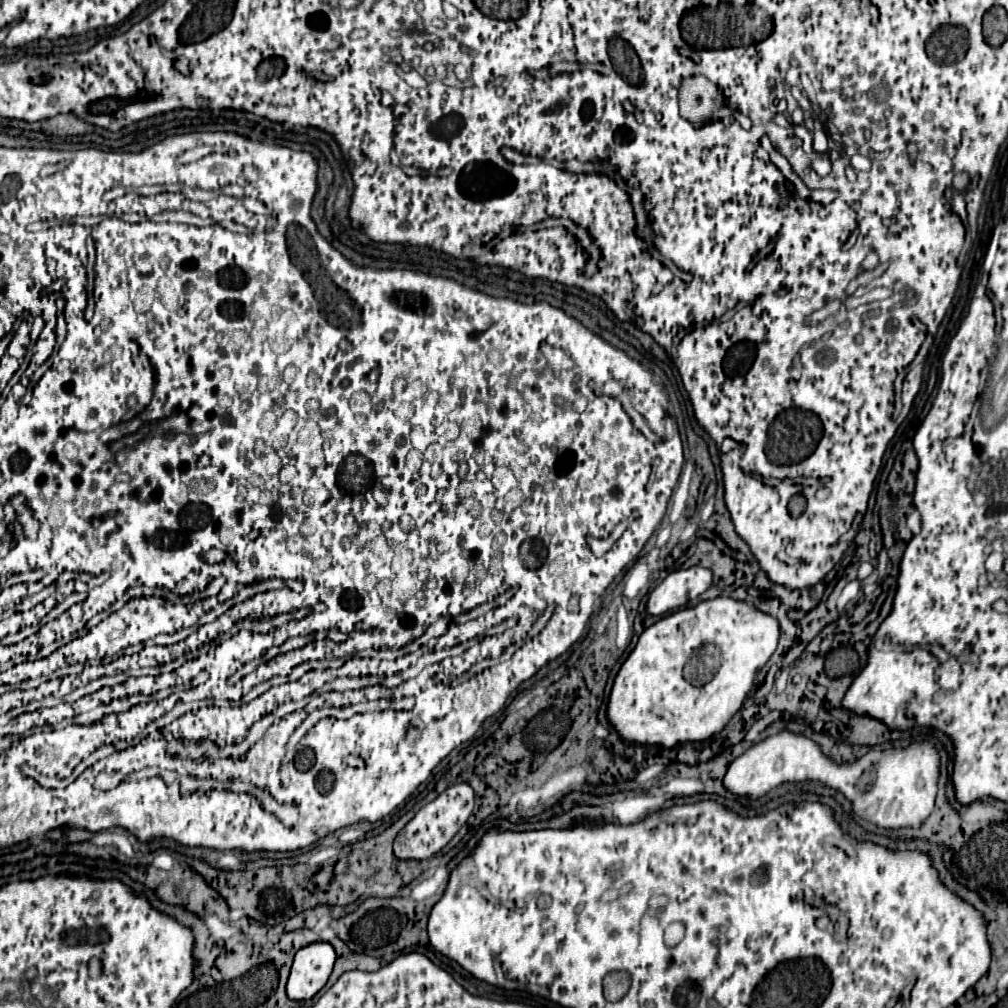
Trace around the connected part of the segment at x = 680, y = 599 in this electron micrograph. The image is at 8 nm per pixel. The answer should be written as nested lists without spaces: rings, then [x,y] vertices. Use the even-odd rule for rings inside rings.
[[[690,567],[671,571],[649,595],[647,613],[663,615],[685,607],[689,601],[705,593],[713,583],[711,570],[705,567]]]

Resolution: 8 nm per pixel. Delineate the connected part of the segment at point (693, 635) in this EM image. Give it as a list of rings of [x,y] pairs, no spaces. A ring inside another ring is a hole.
[[[717,597],[711,601],[703,601],[695,607],[689,609],[681,609],[677,613],[671,613],[667,617],[661,617],[655,625],[651,625],[649,629],[645,629],[637,641],[637,647],[631,651],[631,655],[627,657],[627,661],[621,665],[613,687],[611,687],[611,695],[609,695],[609,703],[607,703],[607,719],[611,723],[611,727],[619,733],[619,737],[625,743],[641,743],[641,745],[659,745],[659,747],[675,747],[679,743],[693,743],[693,741],[705,741],[717,733],[721,733],[721,729],[727,725],[727,721],[741,709],[747,693],[753,687],[755,675],[757,671],[769,661],[769,657],[773,655],[773,651],[777,649],[777,639],[779,639],[779,623],[777,619],[773,619],[771,615],[761,615],[761,611],[757,611],[755,607],[749,607],[747,603],[741,603],[737,599],[729,599],[729,597]]]

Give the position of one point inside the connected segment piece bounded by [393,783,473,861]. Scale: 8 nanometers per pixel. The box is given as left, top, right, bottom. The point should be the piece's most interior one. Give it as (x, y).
(435, 825)

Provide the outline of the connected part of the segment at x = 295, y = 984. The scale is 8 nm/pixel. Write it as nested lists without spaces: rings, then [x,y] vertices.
[[[311,943],[297,951],[287,981],[287,997],[293,1001],[313,999],[327,983],[335,963],[335,951],[329,943]]]

